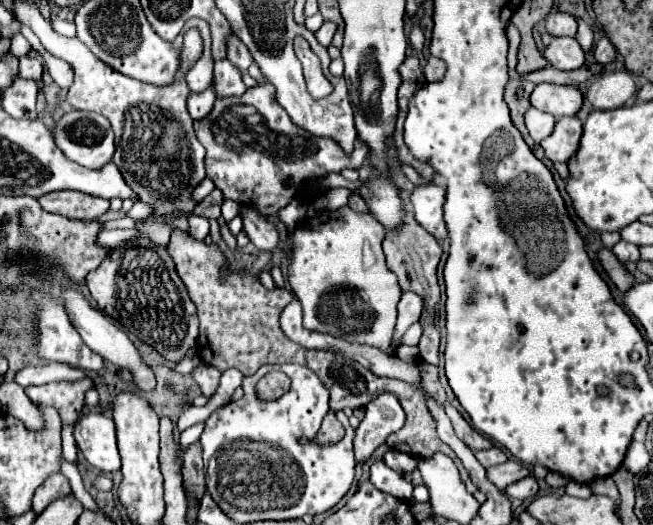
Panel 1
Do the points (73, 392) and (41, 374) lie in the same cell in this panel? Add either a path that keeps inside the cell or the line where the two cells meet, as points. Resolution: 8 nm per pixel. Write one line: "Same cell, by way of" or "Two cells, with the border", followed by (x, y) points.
Two cells, with the border (24, 388), (30, 386), (45, 385), (45, 383), (54, 383), (61, 381), (73, 382), (83, 380), (86, 379), (89, 376), (89, 374)

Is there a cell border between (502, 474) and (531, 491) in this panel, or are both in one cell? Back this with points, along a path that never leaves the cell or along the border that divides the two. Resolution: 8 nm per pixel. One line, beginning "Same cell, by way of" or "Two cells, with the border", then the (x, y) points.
Two cells, with the border (503, 492), (509, 485), (512, 485), (513, 483), (516, 483), (517, 481), (520, 481), (521, 479), (528, 477), (531, 473)

